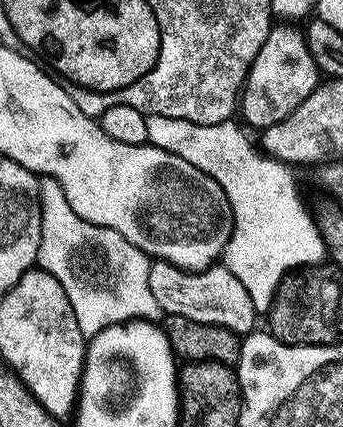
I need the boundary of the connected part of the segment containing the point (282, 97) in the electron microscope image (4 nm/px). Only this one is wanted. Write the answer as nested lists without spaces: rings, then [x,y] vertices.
[[[274,27],[245,81],[239,97],[239,116],[250,129],[279,126],[279,122],[291,118],[291,114],[295,114],[295,110],[299,110],[323,83],[323,73],[311,54],[306,33],[297,28],[300,27]]]

